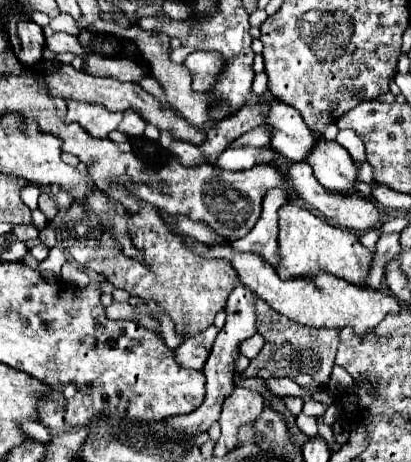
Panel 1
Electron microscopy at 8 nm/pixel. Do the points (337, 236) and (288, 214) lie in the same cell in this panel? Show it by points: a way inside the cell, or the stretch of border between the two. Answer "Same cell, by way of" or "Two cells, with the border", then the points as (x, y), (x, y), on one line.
Same cell, by way of (319, 225)

